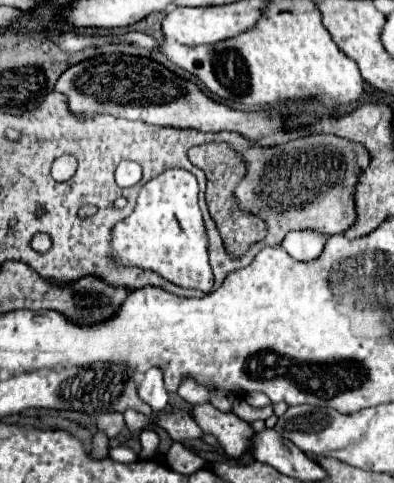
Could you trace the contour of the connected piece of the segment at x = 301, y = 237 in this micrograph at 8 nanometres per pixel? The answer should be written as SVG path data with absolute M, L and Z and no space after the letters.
M293 231L283 239L283 249L297 261L309 261L321 253L325 239L317 231Z

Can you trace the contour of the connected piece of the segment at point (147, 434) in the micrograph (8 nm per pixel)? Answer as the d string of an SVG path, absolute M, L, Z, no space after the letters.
M143 429L141 431L141 445L145 451L145 455L141 455L141 459L153 459L157 455L157 445L159 445L157 433L151 429Z

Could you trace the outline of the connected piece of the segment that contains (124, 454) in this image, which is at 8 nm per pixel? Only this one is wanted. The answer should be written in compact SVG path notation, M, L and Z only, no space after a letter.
M129 447L109 449L109 457L113 457L115 461L121 461L121 463L133 463L137 459L137 455L133 455L133 451Z

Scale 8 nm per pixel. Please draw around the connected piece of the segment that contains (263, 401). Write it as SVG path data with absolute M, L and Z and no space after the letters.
M251 392L245 395L245 400L253 407L265 407L271 405L270 399L263 393Z

